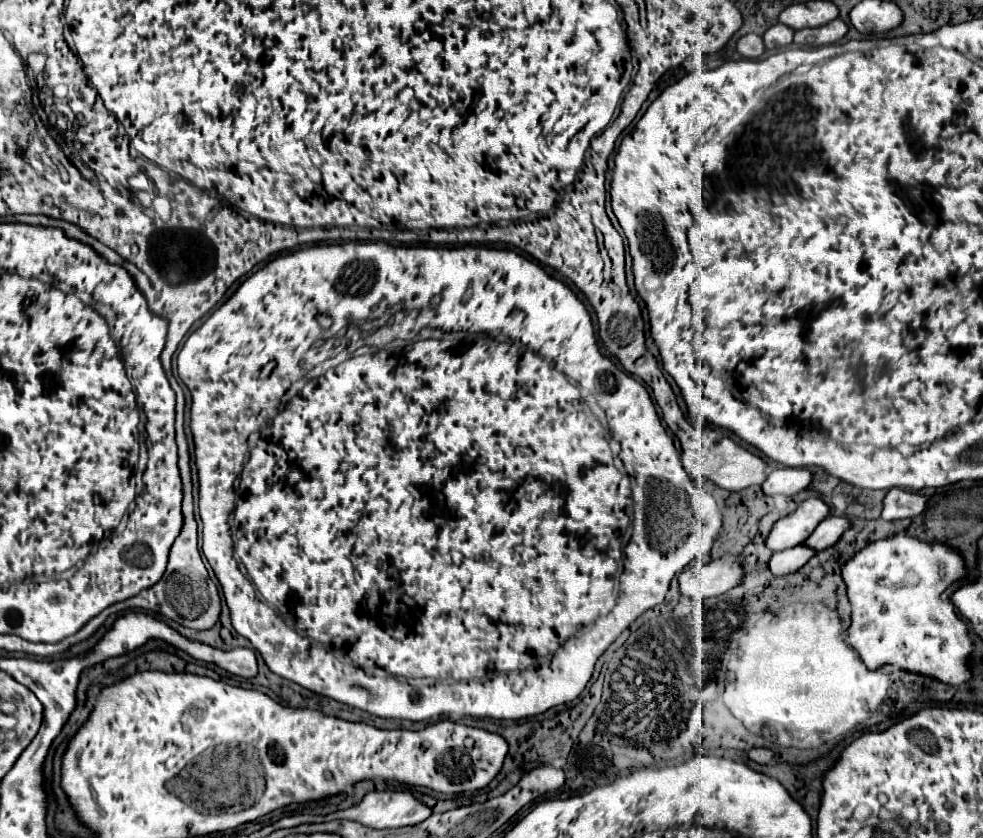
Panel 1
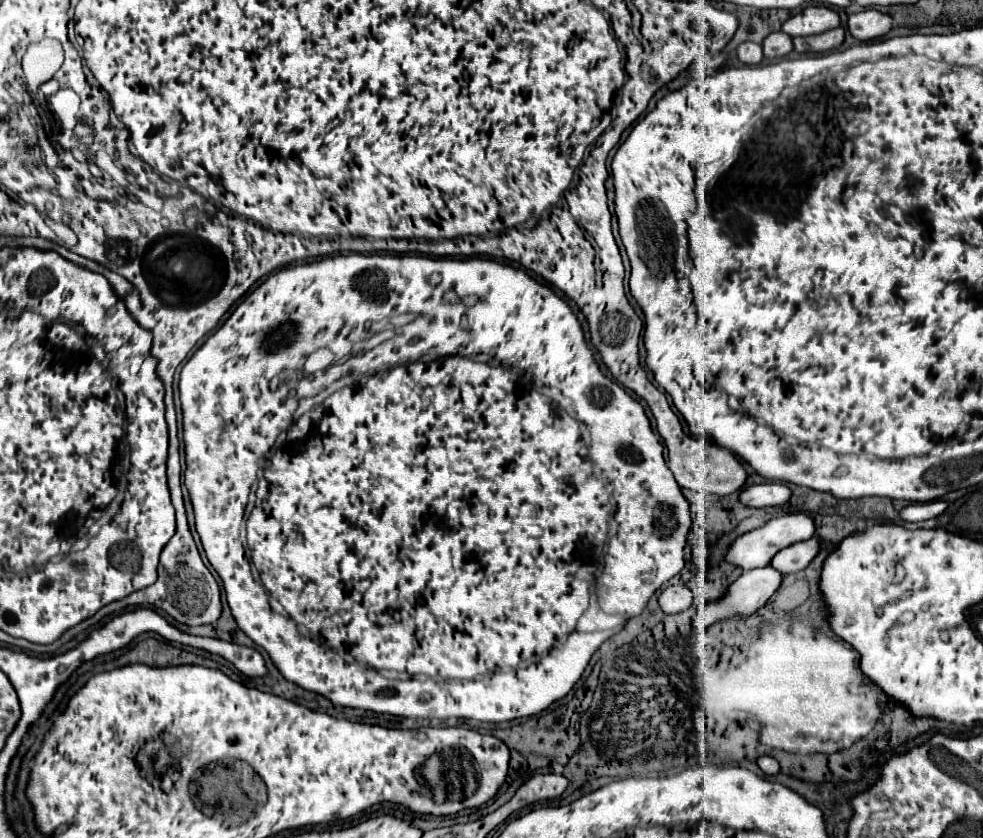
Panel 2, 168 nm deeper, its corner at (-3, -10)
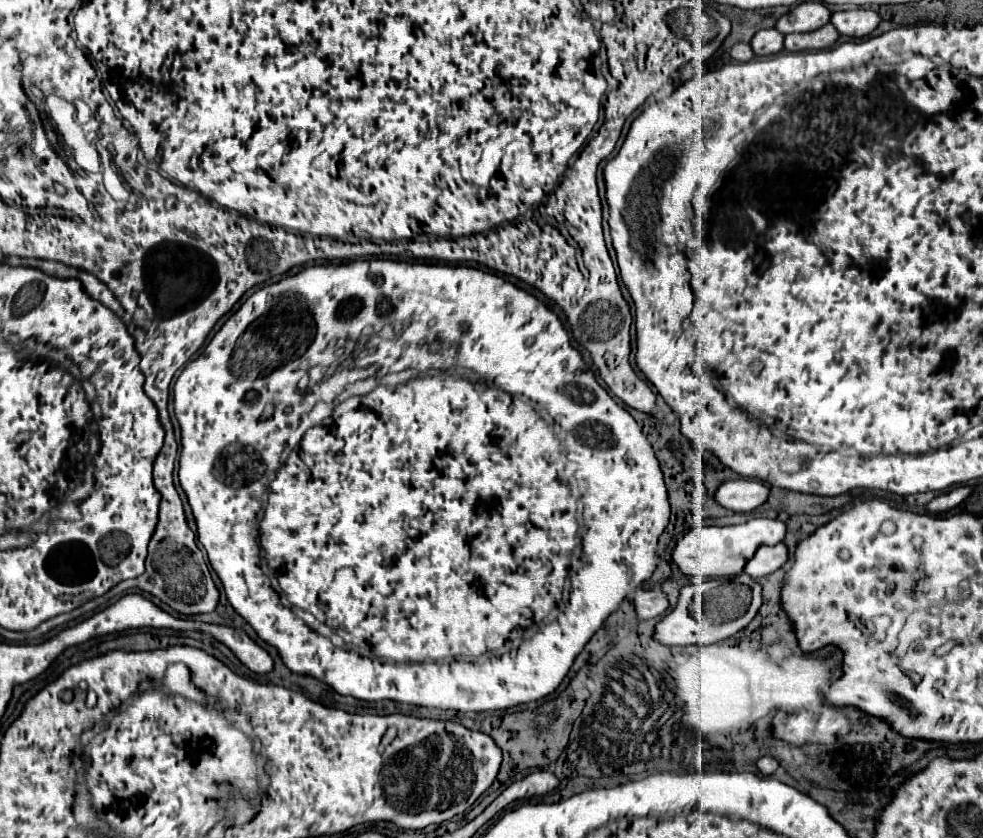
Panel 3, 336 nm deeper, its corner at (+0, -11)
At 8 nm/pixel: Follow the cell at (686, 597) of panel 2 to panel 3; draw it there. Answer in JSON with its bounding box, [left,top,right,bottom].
[633,589,669,619]

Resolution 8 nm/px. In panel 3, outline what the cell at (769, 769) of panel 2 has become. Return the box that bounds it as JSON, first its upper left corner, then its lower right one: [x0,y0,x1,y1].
[757,757,779,775]

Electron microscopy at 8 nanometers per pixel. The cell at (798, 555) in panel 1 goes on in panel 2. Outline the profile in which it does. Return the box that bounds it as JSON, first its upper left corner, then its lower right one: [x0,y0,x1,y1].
[694,566,784,630]

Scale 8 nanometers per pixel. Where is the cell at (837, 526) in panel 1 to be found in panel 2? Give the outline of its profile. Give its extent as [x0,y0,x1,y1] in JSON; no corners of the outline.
[772,536,820,574]

